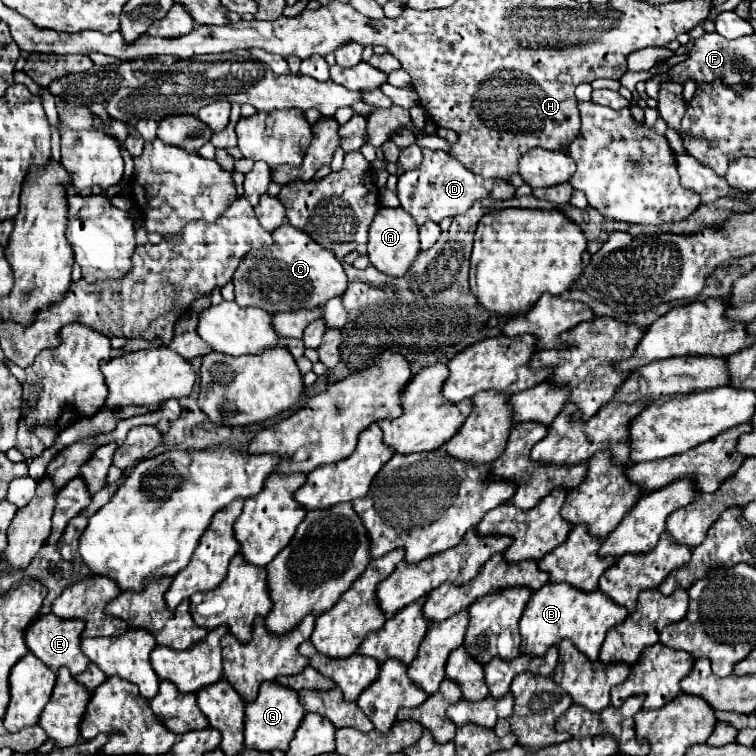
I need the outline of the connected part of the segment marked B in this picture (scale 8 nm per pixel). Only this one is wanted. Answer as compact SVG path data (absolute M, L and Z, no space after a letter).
M546 583L542 589L532 593L520 619L520 637L524 653L530 657L542 657L542 653L558 645L562 639L570 639L574 647L588 657L588 661L596 661L606 633L614 625L620 625L626 615L628 613L626 609L622 609L622 605L614 605L606 595L598 591L574 593L574 589L570 589L568 585Z

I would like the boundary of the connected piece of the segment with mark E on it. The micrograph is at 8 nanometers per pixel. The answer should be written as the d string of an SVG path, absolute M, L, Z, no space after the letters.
M52 613L48 615L42 615L42 617L36 617L28 627L26 627L26 633L24 633L24 641L28 645L28 649L38 657L42 659L52 671L58 671L60 667L68 667L70 673L76 677L80 675L86 667L88 667L88 657L82 655L80 651L80 633L84 629L84 621L80 619L60 619Z

